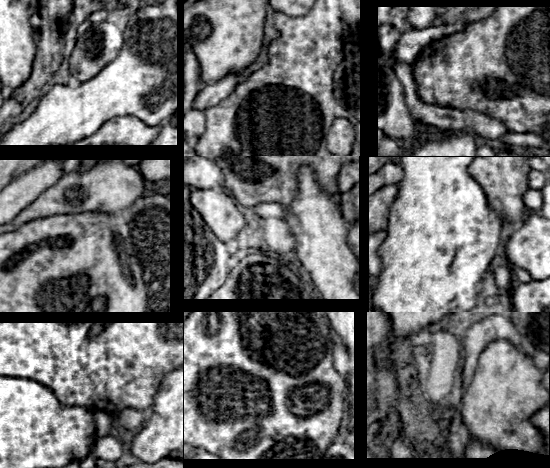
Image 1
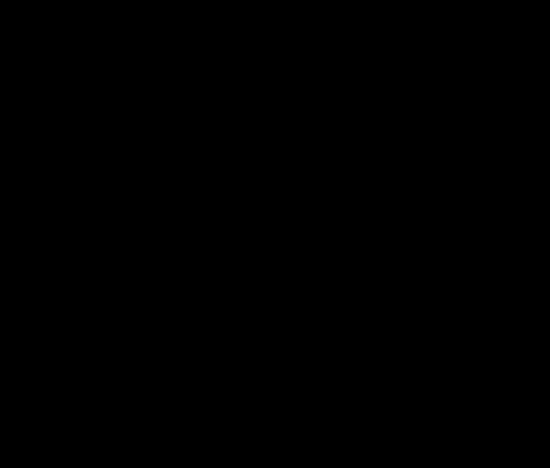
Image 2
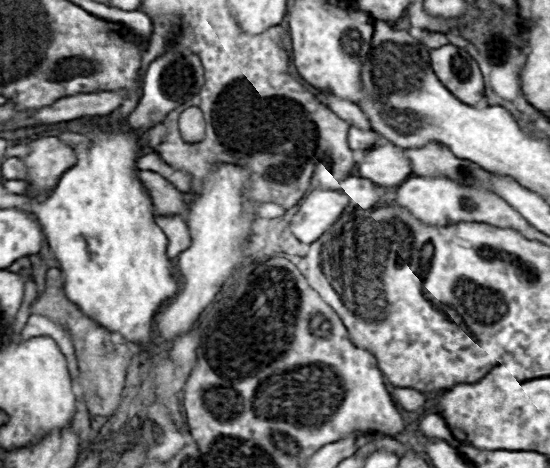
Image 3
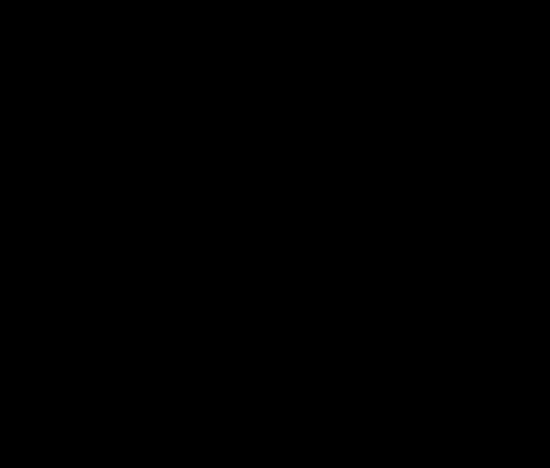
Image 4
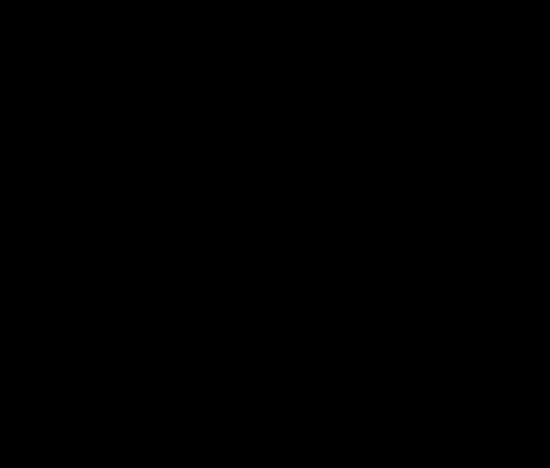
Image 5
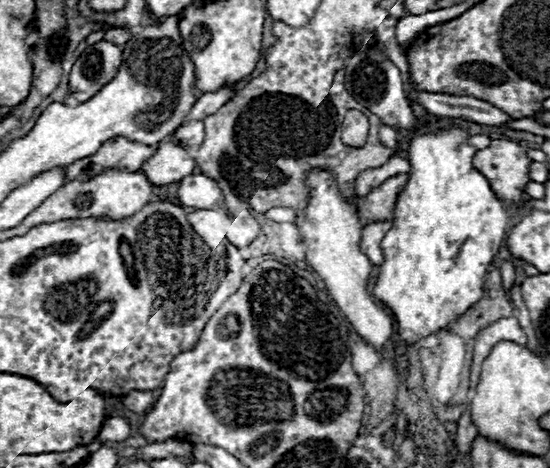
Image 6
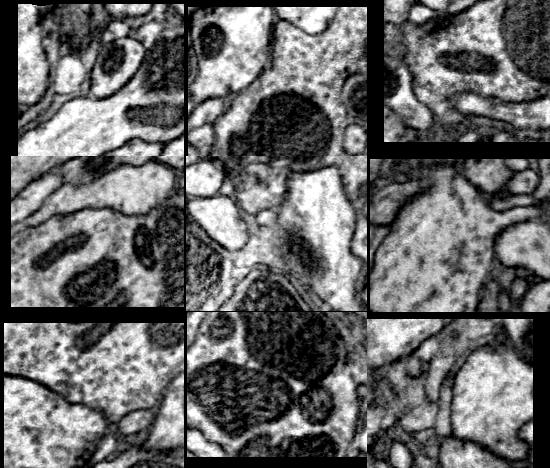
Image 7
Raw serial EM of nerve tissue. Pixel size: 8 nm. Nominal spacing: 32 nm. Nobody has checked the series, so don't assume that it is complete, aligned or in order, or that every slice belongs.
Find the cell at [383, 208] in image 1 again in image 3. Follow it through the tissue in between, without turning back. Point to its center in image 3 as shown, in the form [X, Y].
[166, 201]

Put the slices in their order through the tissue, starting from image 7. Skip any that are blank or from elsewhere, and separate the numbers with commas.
7, 3, 6, 1

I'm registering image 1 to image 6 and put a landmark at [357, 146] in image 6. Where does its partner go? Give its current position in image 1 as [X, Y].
[343, 153]

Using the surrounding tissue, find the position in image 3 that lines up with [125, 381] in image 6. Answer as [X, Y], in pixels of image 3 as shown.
[422, 377]

